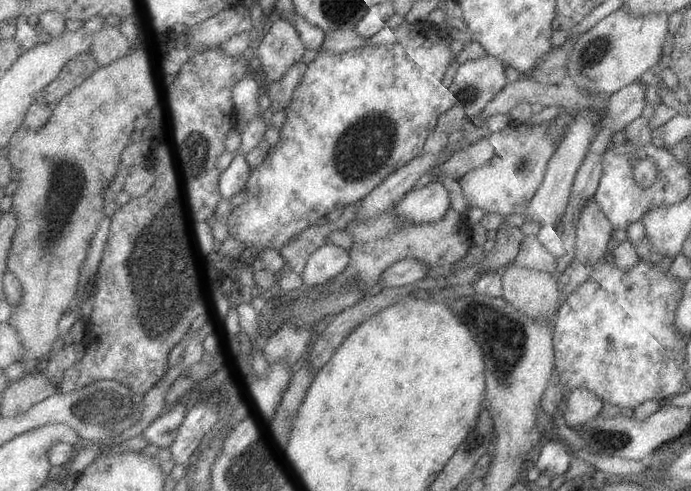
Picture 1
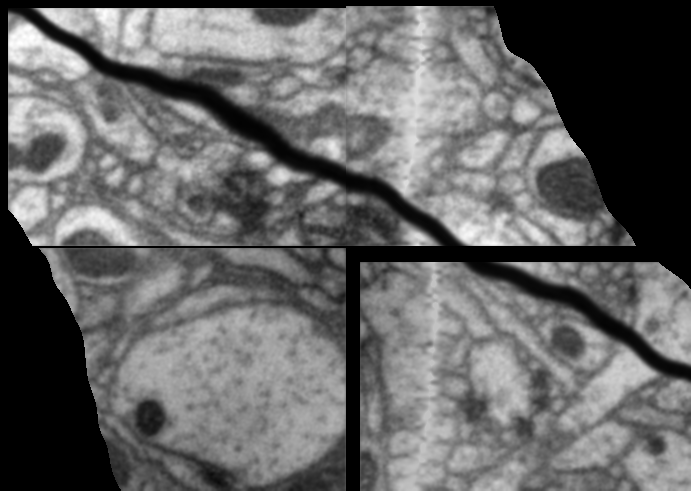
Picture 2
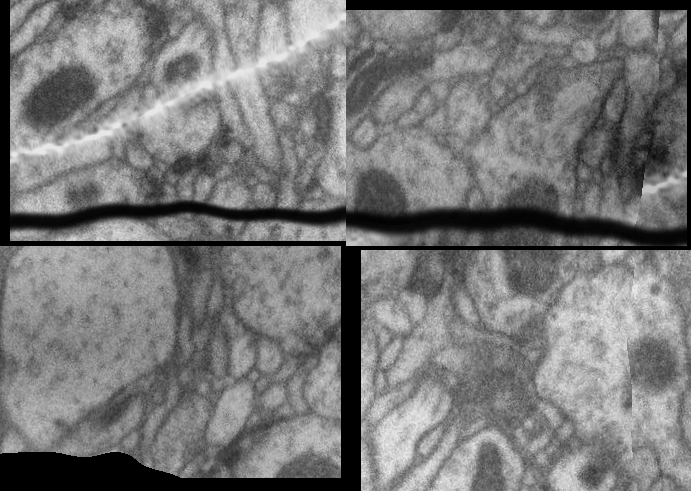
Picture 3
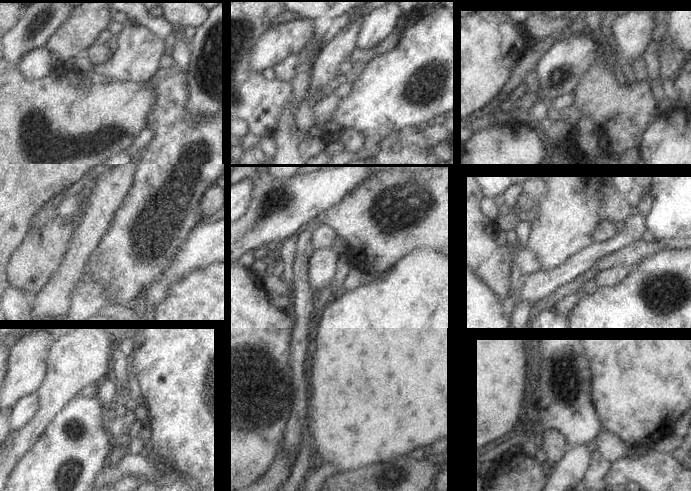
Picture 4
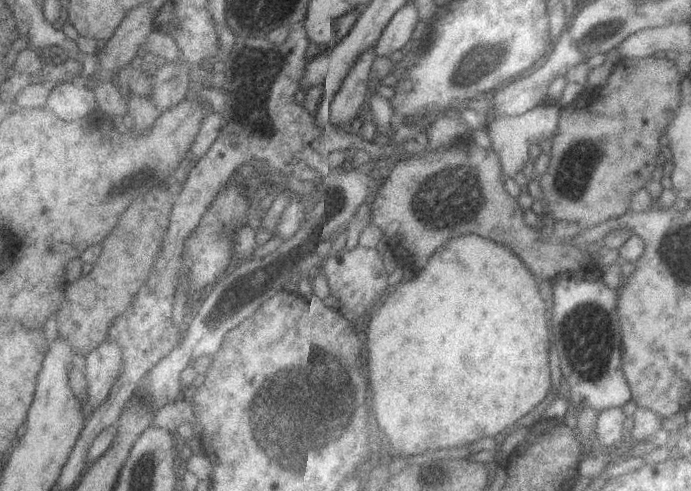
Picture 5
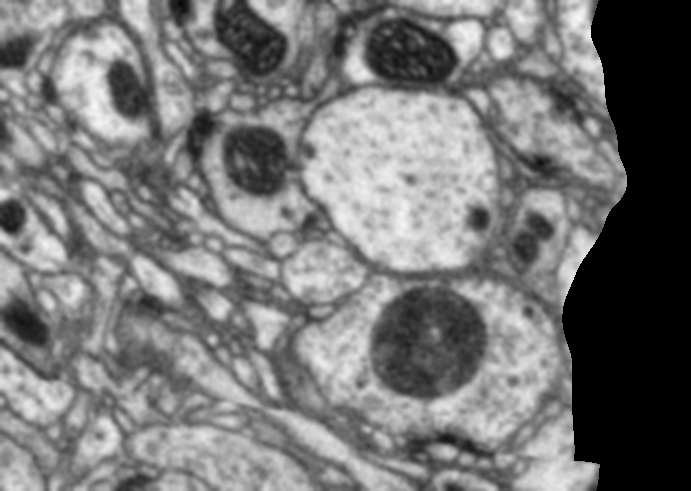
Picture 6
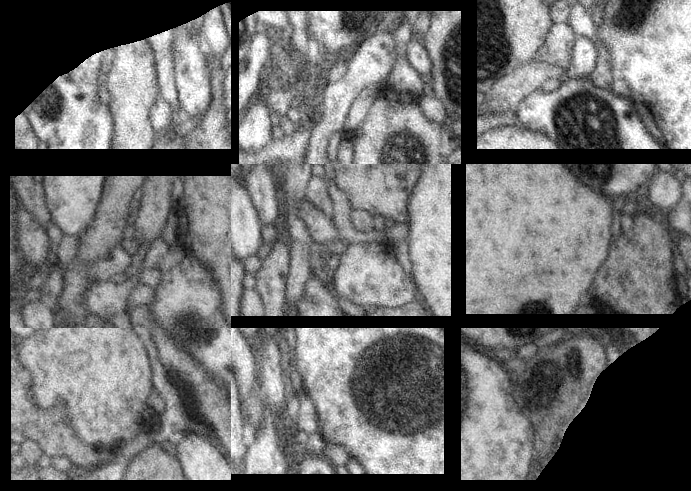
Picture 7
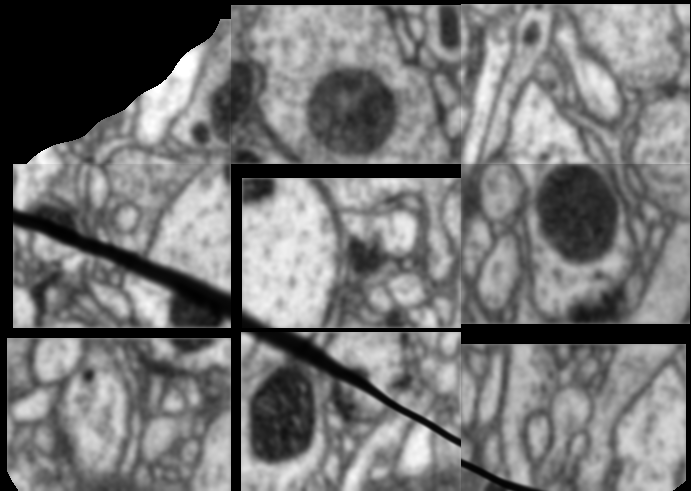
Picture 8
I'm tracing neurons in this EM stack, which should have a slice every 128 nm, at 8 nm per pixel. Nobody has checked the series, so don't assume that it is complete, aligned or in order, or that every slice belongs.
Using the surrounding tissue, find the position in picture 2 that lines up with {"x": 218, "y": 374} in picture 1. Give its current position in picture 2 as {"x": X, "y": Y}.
{"x": 174, "y": 176}

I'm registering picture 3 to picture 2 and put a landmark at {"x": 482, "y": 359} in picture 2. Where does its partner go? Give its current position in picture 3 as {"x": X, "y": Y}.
{"x": 155, "y": 151}

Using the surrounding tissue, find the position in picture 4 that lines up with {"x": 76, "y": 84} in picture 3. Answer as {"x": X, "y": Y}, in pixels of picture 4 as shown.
{"x": 412, "y": 90}

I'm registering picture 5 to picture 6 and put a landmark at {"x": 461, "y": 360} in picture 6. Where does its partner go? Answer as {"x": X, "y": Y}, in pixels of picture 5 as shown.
{"x": 293, "y": 454}

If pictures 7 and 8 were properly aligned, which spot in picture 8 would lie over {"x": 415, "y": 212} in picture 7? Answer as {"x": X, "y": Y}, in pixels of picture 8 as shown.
{"x": 329, "y": 303}

